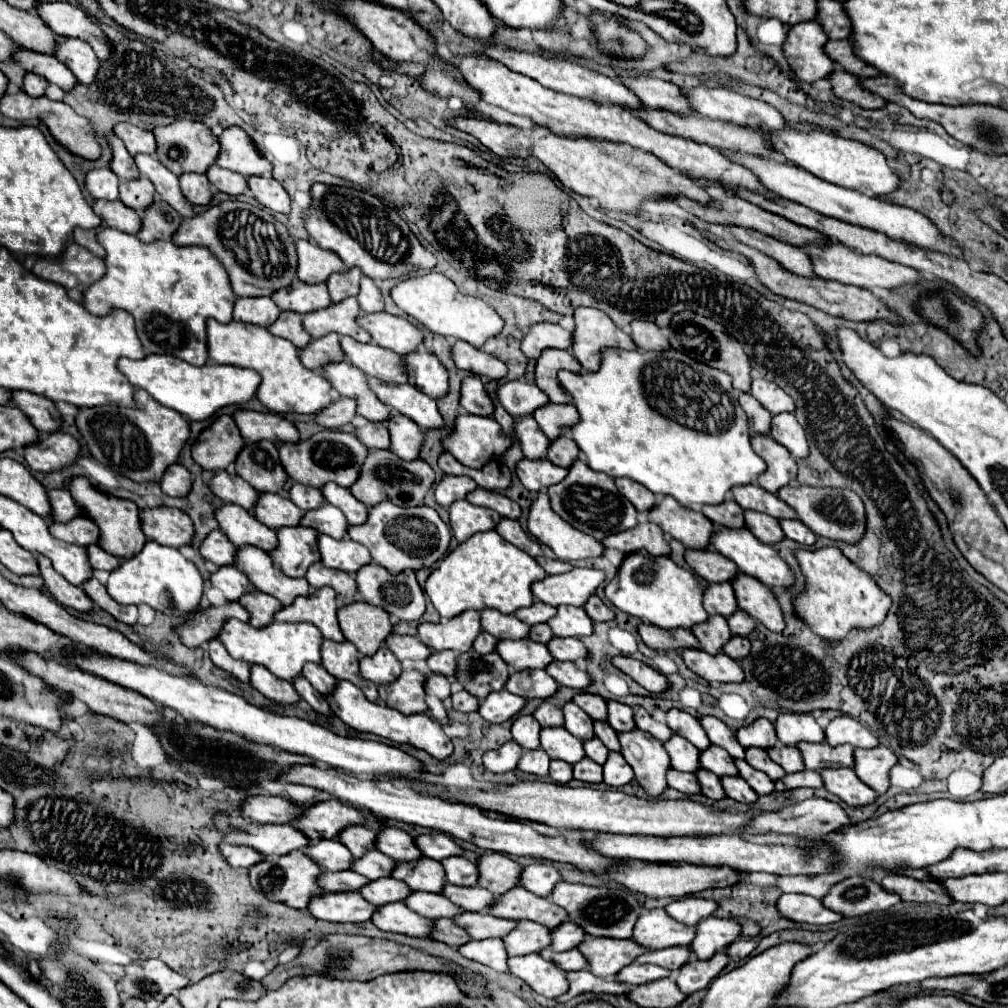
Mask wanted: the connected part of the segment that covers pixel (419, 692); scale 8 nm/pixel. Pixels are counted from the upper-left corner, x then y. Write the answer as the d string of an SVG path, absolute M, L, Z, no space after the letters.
M405 670L395 682L379 686L381 702L407 716L427 712L425 690L423 690L425 680L427 676L421 674L419 670Z

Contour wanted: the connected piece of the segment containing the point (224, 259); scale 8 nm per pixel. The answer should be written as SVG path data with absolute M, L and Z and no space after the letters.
M227 200L207 208L189 220L183 220L173 234L173 242L179 246L205 246L225 266L233 292L239 298L271 296L275 290L289 288L297 280L297 252L295 240L287 228L279 224L265 208Z

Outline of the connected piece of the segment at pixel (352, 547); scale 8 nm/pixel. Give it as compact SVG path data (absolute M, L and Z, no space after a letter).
M321 534L319 552L321 552L321 560L327 568L343 570L349 574L355 574L359 568L373 562L373 558L369 556L369 550L349 538L333 540L333 538Z

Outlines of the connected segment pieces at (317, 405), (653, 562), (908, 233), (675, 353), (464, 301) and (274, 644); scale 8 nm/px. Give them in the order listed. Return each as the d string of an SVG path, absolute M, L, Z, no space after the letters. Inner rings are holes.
M209 320L207 346L209 358L217 364L231 364L239 368L257 370L263 378L257 390L257 398L275 414L315 414L333 402L333 390L329 380L323 374L305 368L299 360L299 350L289 340L273 336L267 328L257 328L255 324L241 324L235 320L229 324Z
M649 552L627 554L617 576L607 584L605 594L615 608L665 630L691 630L709 618L703 608L703 588L697 578L667 556L651 556Z
M721 152L721 154L727 156L729 160L741 164L741 166L749 168L757 176L757 180L761 180L763 188L767 188L769 192L773 192L773 194L777 194L785 200L803 204L803 206L807 206L807 208L811 208L811 210L815 210L823 216L831 216L831 218L837 218L837 220L849 222L849 224L859 224L863 228L883 232L889 238L907 240L907 242L913 242L913 244L923 246L923 248L931 248L931 250L939 250L939 252L945 252L945 254L961 256L961 250L953 244L953 240L943 238L939 234L939 230L933 226L931 220L927 220L919 212L913 212L911 208L889 204L889 202L883 202L883 200L877 200L877 198L867 198L867 196L857 194L855 190L845 190L841 186L827 184L825 180L805 172L803 168L797 168L795 164L789 164L789 162L781 160L779 156L741 156L741 152Z
M605 350L603 352L603 360L601 360L601 368L597 372L589 372L589 374L573 374L567 370L559 372L559 382L563 384L563 388L573 396L573 404L579 410L581 422L575 424L571 428L571 436L577 442L577 446L581 448L587 464L597 470L597 472L605 472L607 476L613 478L631 478L639 484L643 484L647 490L651 490L653 494L659 496L673 496L681 506L685 508L701 508L705 504L721 504L725 502L731 492L733 486L745 486L745 484L755 484L757 476L761 476L761 472L765 472L767 464L753 452L751 448L751 438L749 438L749 424L747 424L747 416L741 410L737 396L741 394L739 390L735 390L731 386L731 376L725 372L719 372L707 364L701 364L689 356L685 356L679 350L663 350L663 352L643 352L643 350L633 350L633 352L625 352L625 350Z
M429 272L425 276L403 280L401 284L397 284L391 290L391 296L393 296L393 302L401 310L405 310L409 316L417 318L433 334L465 340L477 348L481 348L489 338L495 338L497 334L501 334L501 330L505 326L503 318L489 304L485 304L479 298L461 294L447 276L437 274L437 272Z
M227 620L219 640L225 644L227 652L237 658L245 660L247 664L259 664L265 666L271 674L275 674L281 680L293 682L301 676L303 664L315 662L321 664L321 642L323 636L313 624L285 624L285 622L271 622L267 628L253 628L251 624L239 622L239 620Z

